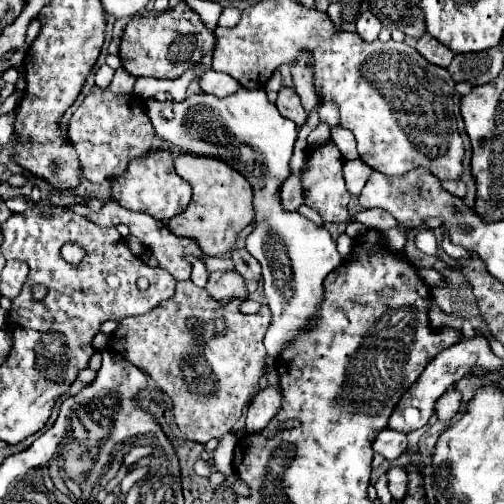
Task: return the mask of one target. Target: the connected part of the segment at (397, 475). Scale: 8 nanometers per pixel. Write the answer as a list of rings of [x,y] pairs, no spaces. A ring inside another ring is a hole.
[[[401,467],[387,469],[387,485],[393,499],[403,499],[407,493],[407,473]]]

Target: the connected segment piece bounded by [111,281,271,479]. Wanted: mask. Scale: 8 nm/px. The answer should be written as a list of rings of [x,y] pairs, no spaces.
[[[179,281],[171,299],[163,301],[159,307],[151,309],[145,315],[123,319],[119,323],[119,329],[111,337],[113,351],[121,353],[123,357],[127,357],[127,361],[143,369],[159,385],[159,389],[171,397],[175,423],[189,441],[205,443],[209,439],[219,439],[219,447],[214,451],[214,464],[215,469],[225,475],[225,479],[233,473],[234,450],[238,441],[229,431],[259,389],[259,371],[263,371],[265,359],[263,337],[269,323],[271,311],[267,305],[263,305],[255,315],[243,315],[235,307],[235,301],[227,307],[221,307],[207,293],[207,289],[193,285],[193,281]]]

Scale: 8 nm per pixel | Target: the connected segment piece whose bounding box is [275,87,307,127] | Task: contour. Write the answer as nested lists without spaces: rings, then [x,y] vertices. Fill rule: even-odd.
[[[287,87],[281,89],[275,105],[277,105],[279,113],[281,113],[283,117],[291,119],[297,127],[303,127],[303,125],[305,125],[305,121],[307,121],[307,111],[305,111],[303,105],[299,103],[299,97],[295,95],[293,89],[287,89]]]

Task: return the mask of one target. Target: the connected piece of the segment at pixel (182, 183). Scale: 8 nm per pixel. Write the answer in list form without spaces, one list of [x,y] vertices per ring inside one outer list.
[[[159,147],[151,149],[143,157],[131,159],[125,173],[111,179],[111,199],[115,199],[125,209],[141,211],[155,217],[157,221],[167,223],[171,217],[187,209],[191,201],[191,185],[175,173],[171,149]]]

